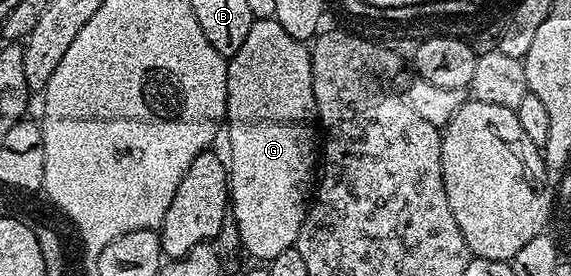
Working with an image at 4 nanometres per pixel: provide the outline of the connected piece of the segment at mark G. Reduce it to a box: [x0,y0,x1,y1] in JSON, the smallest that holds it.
[225,18,317,260]

